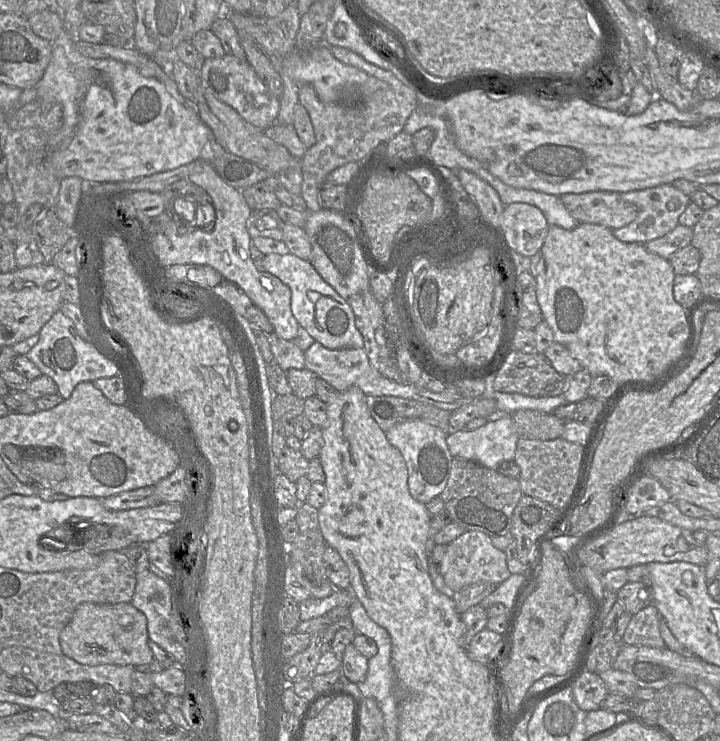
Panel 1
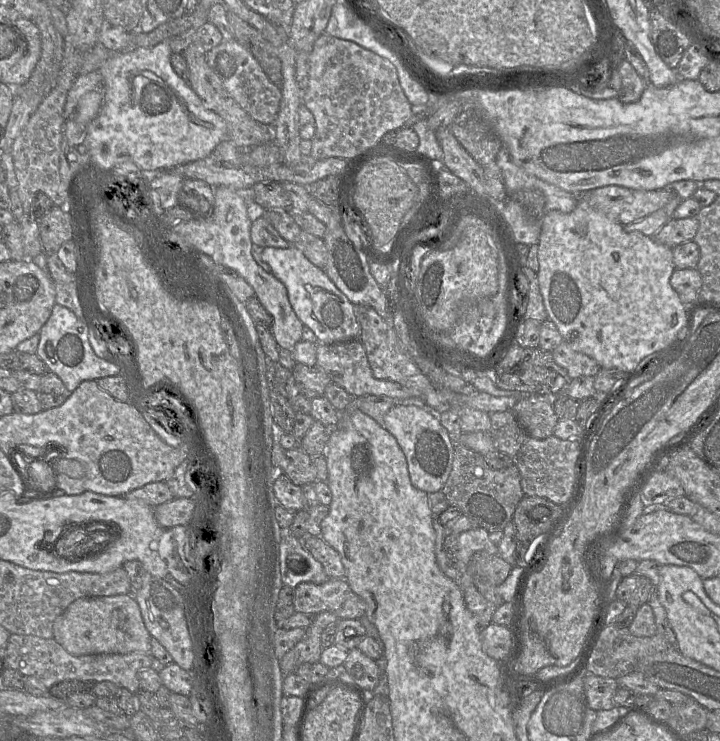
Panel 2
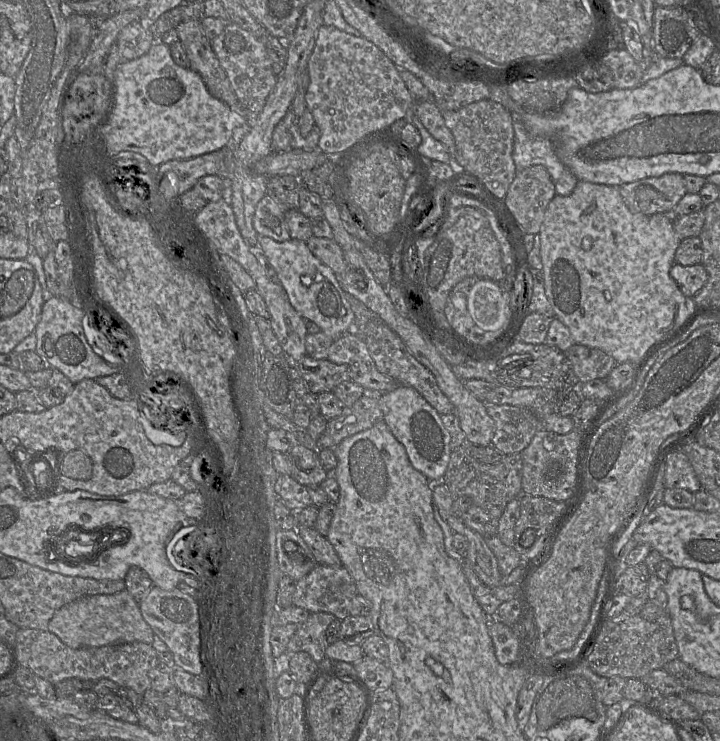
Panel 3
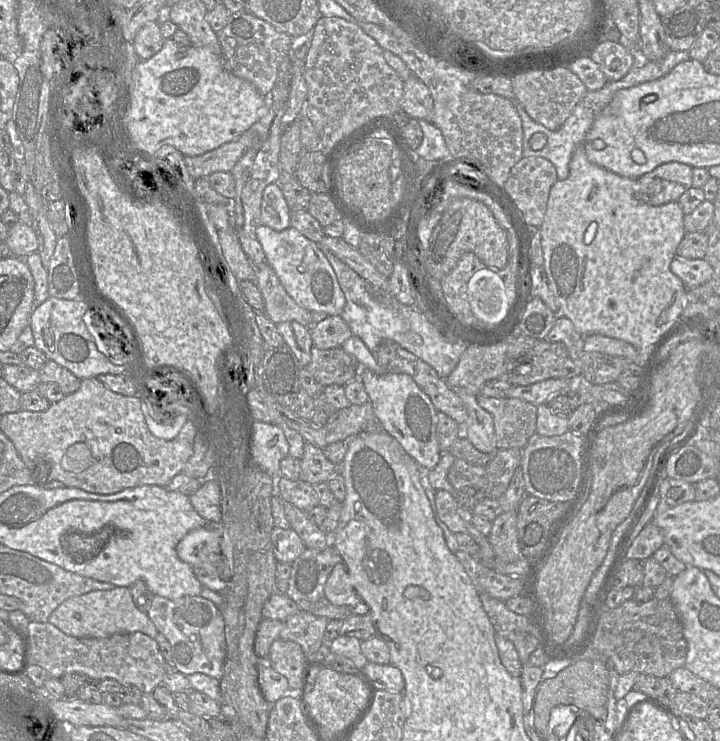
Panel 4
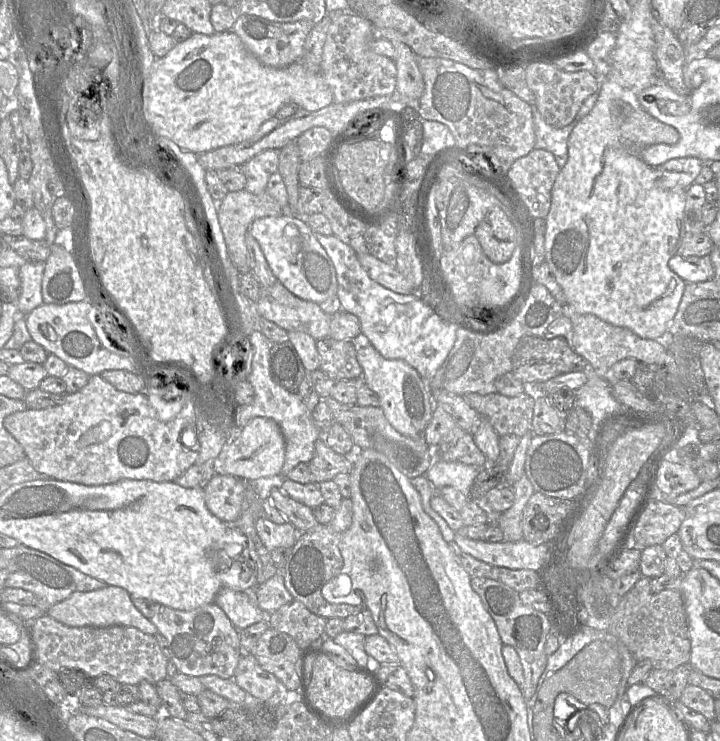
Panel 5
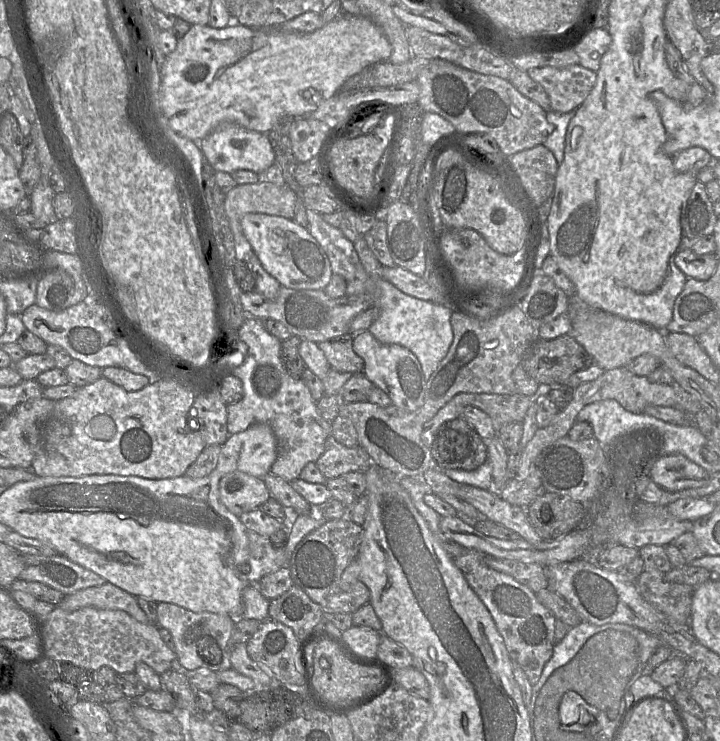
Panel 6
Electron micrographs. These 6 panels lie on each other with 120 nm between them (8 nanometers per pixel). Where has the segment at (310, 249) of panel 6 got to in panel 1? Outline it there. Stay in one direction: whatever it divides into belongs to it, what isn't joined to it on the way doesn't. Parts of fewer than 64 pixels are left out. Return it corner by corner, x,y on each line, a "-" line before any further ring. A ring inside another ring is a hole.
292,253
267,254
264,257
264,271
276,276
290,288
292,314
315,341
333,350
364,347
363,336
356,327
349,302
323,280
310,261

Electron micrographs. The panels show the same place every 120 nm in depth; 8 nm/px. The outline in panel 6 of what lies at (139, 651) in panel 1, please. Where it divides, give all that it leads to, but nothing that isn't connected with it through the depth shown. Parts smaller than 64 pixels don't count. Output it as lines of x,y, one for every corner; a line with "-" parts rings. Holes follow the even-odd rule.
108,581
101,586
93,586
64,595
58,606
67,612
83,607
122,610
143,624
152,624
139,607
135,596

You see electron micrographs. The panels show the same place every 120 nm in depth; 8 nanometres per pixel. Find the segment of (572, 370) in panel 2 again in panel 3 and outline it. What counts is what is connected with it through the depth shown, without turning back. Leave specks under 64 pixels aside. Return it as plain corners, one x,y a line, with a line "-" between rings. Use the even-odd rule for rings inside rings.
574,344
563,353
571,363
580,383
593,379
605,379
617,364
604,351
580,344

